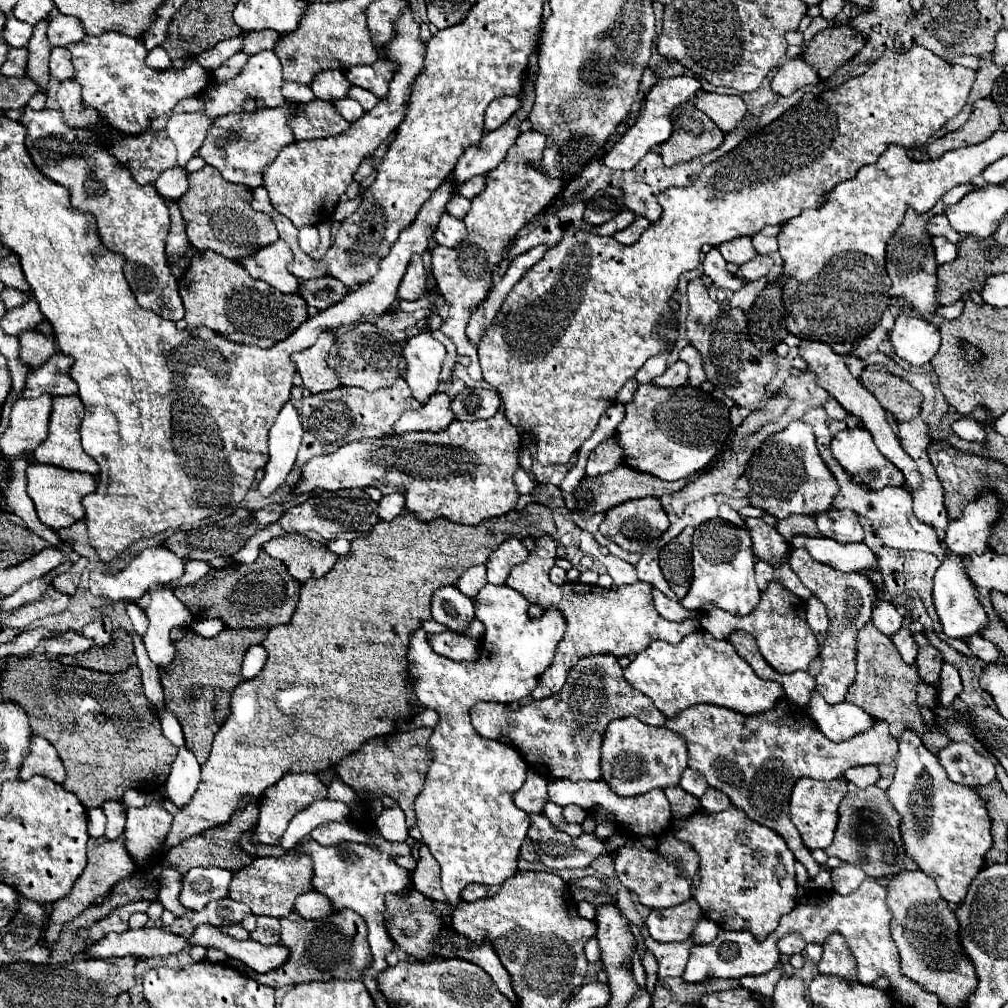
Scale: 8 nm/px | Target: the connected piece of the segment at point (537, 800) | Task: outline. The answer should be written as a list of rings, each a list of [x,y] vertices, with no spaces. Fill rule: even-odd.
[[[529,771],[525,785],[513,793],[513,803],[525,813],[539,813],[547,801],[547,781],[539,773]]]

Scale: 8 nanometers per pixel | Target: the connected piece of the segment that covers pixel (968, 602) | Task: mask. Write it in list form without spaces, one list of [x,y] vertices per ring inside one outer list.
[[[947,551],[947,559],[937,569],[935,581],[933,581],[933,605],[935,605],[935,611],[939,615],[943,633],[947,637],[961,639],[961,637],[977,635],[977,629],[981,629],[981,625],[985,625],[987,613],[981,609],[981,605],[977,605],[977,601],[973,597],[973,589],[975,589],[975,585],[967,577],[963,559],[957,557],[955,553]]]

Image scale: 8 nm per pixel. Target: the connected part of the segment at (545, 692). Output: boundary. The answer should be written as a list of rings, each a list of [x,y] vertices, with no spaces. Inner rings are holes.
[[[551,535],[537,537],[535,549],[531,553],[519,539],[509,539],[509,541],[503,541],[503,545],[499,545],[489,555],[489,559],[485,563],[489,583],[493,583],[493,585],[507,583],[511,589],[521,593],[529,603],[541,605],[543,609],[559,609],[567,623],[567,631],[557,645],[553,663],[549,665],[549,669],[545,669],[545,673],[539,677],[537,687],[531,691],[533,699],[545,699],[545,697],[561,691],[561,687],[565,685],[567,673],[583,657],[599,655],[599,653],[609,653],[615,657],[631,657],[631,655],[639,655],[641,651],[645,651],[649,647],[649,643],[655,639],[677,645],[685,635],[701,629],[701,625],[699,625],[699,621],[695,621],[695,617],[691,617],[687,621],[679,621],[679,623],[671,623],[671,621],[663,619],[657,613],[657,609],[653,607],[653,597],[651,597],[653,587],[645,581],[621,585],[615,591],[580,582],[553,585],[549,581],[549,569],[553,567],[555,551],[557,551],[557,541]],[[527,553],[529,553],[529,559],[525,561]],[[505,577],[507,577],[507,581],[505,581]]]

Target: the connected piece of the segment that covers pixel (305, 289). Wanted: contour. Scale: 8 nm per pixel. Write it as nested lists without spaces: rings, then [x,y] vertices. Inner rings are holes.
[[[319,277],[299,285],[299,295],[305,299],[305,303],[309,307],[317,307],[319,311],[339,303],[347,293],[349,289],[345,289],[345,285],[333,277]]]

